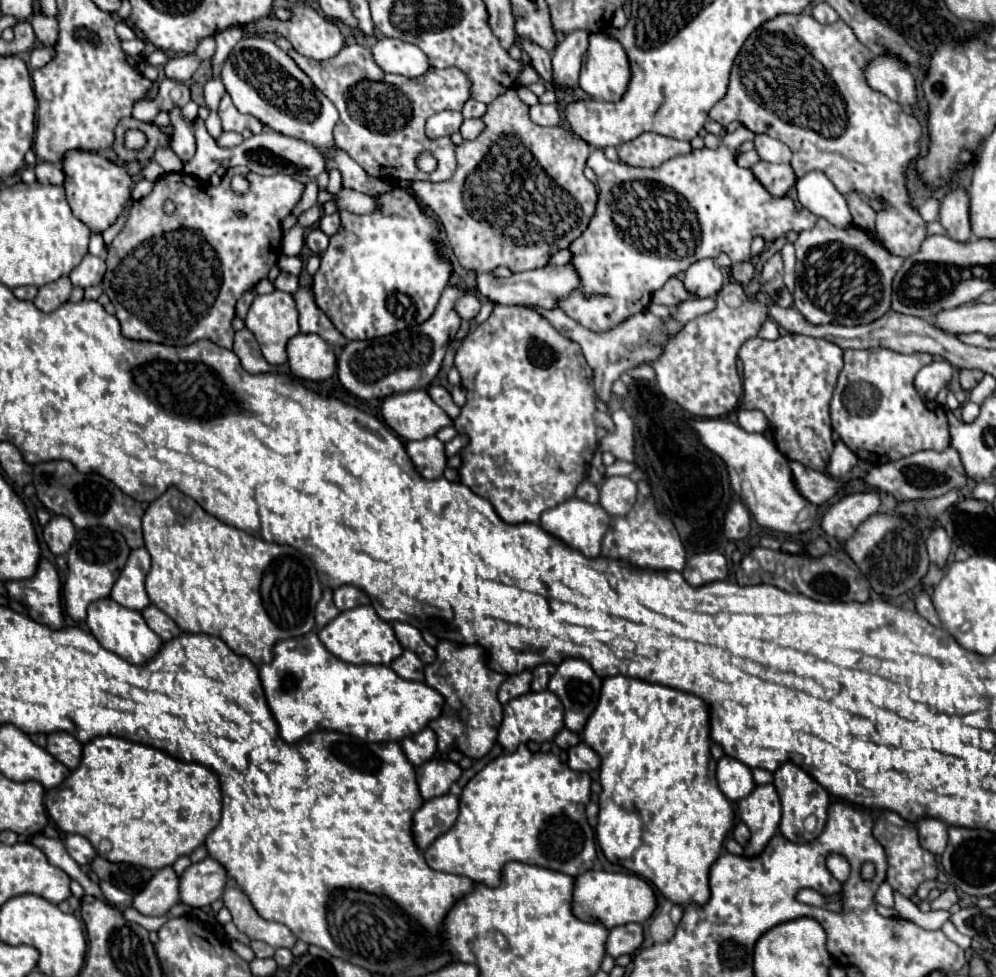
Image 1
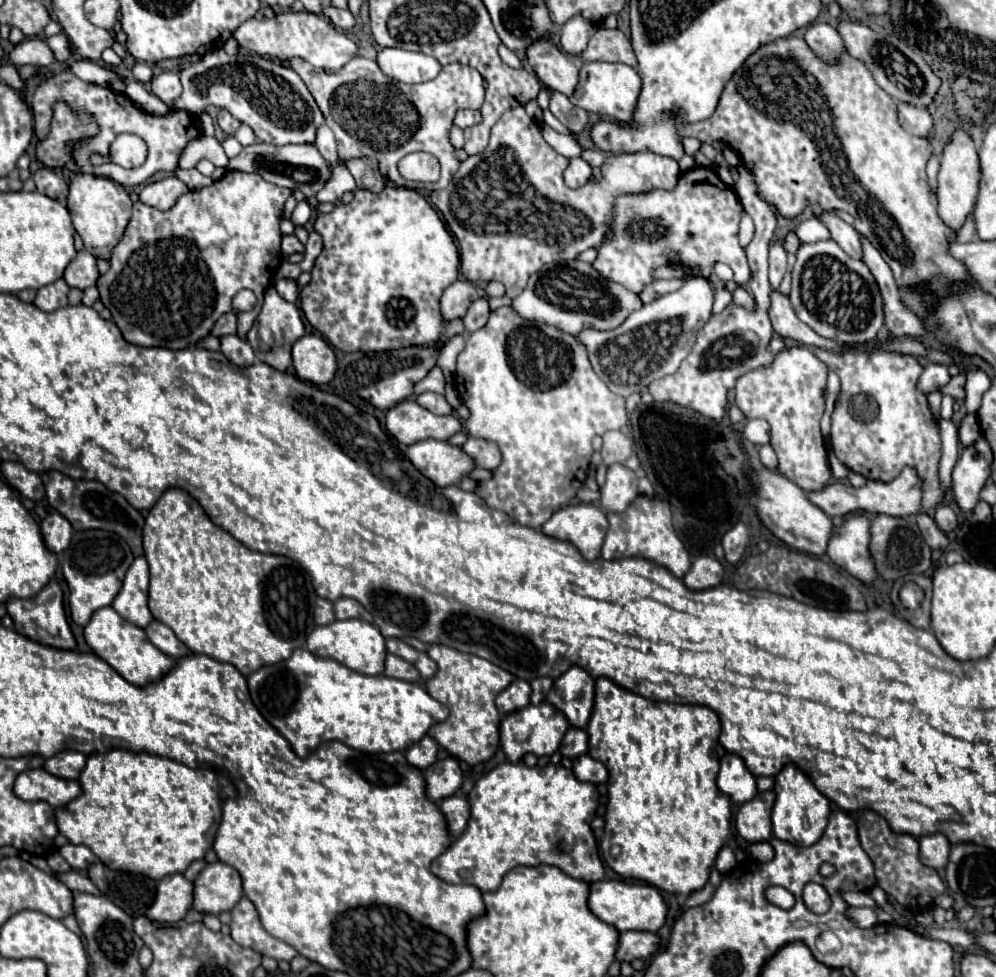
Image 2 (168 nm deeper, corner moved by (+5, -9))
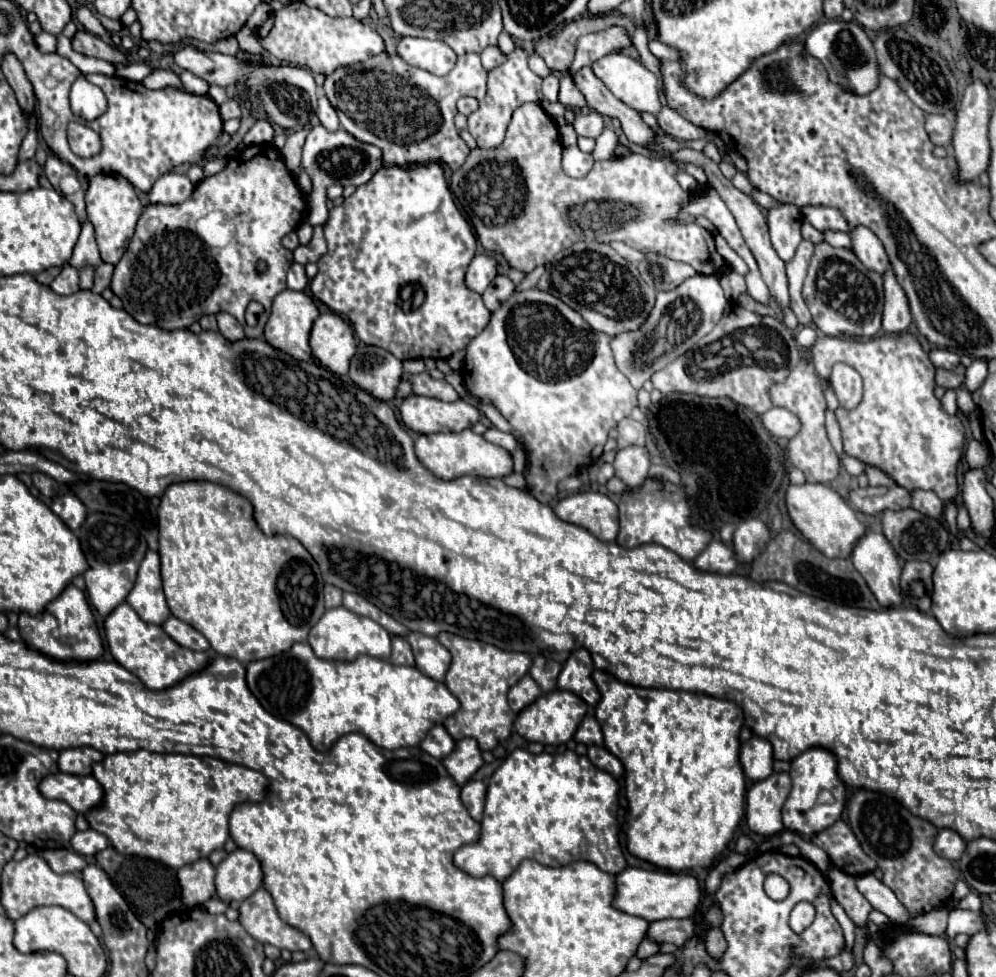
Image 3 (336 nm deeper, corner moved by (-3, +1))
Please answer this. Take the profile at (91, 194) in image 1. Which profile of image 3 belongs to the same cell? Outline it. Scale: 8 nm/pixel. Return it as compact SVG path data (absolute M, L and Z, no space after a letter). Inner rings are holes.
M99 173L89 179L85 203L87 203L87 219L95 227L95 239L97 239L99 251L101 251L101 259L115 265L121 259L127 243L131 241L131 237L135 233L135 223L141 215L139 197L125 177Z

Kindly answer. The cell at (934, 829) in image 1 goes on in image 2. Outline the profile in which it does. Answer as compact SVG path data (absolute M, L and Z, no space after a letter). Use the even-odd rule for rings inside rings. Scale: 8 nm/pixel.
M941 833L935 835L923 835L919 837L919 845L921 845L921 863L925 863L927 867L939 869L945 867L947 859L949 859L949 839Z

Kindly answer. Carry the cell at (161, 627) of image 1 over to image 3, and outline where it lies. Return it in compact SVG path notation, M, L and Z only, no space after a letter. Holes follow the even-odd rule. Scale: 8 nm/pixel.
M173 615L167 617L161 627L181 647L187 647L191 651L207 651L209 649L207 639L199 631L195 631L191 625L187 625L185 621L181 621L181 619L173 617Z

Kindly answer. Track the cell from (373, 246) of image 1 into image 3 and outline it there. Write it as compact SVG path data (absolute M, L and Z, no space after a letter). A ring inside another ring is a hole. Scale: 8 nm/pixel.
M425 165L425 169L397 169L397 167L381 167L373 179L365 185L359 185L357 191L347 197L343 201L343 211L331 211L329 213L329 221L327 221L327 229L325 229L325 239L327 239L327 253L321 257L319 265L319 273L317 277L311 281L311 291L313 297L317 297L321 303L325 303L333 313L341 315L355 331L355 335L367 343L367 345L377 345L383 349L389 349L395 357L401 359L425 359L425 357L433 357L433 359L447 359L449 355L453 355L459 349L465 349L469 345L469 341L473 337L477 337L477 333L481 333L485 329L485 325L489 323L491 313L485 309L481 295L465 289L463 277L465 277L465 269L469 267L473 255L475 255L475 247L477 247L477 239L469 227L469 223L463 219L463 215L459 213L453 195L449 191L449 185L445 181L443 169L441 165ZM339 215L339 225L335 229L331 229L331 221Z

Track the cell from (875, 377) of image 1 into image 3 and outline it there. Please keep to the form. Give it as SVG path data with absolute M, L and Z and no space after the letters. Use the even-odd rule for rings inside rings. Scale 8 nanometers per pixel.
M911 333L881 335L875 339L849 339L849 337L821 337L811 347L815 363L847 363L863 377L863 399L861 403L847 411L837 409L837 421L841 427L843 449L847 455L863 461L865 465L879 467L897 485L915 491L933 491L941 501L951 501L957 495L957 463L963 455L965 427L959 417L951 417L943 411L941 401L935 397L935 367L929 355L923 351L919 341Z

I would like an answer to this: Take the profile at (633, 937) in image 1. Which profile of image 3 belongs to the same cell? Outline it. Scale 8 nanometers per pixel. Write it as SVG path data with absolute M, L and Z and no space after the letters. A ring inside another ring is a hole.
M663 919L649 923L647 939L655 943L673 943L677 947L683 947L689 937L695 933L695 921L693 919Z

